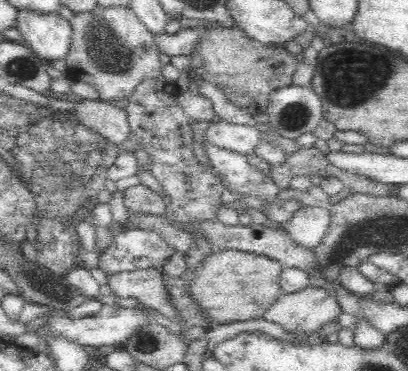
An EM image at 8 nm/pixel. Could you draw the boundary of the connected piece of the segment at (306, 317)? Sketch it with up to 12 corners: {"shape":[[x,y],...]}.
{"shape":[[281,293],[261,319],[310,337],[340,313],[333,294]]}

